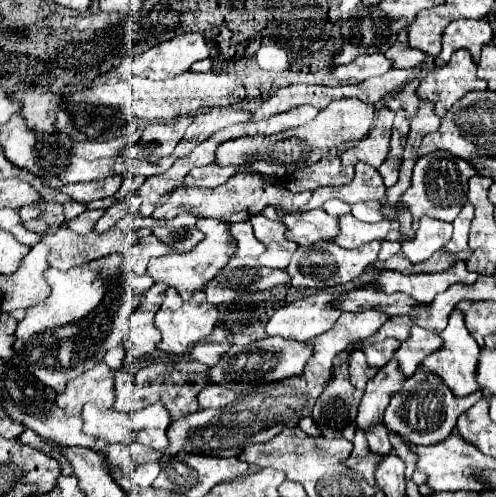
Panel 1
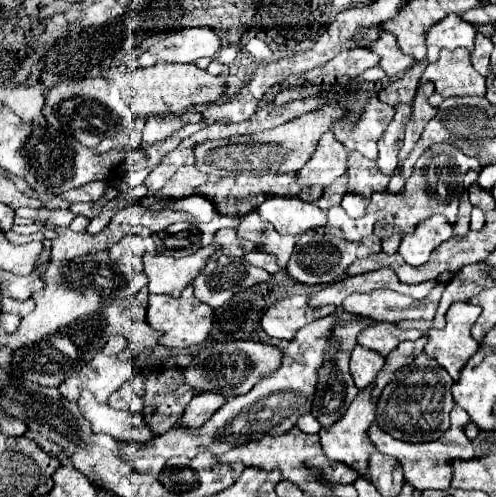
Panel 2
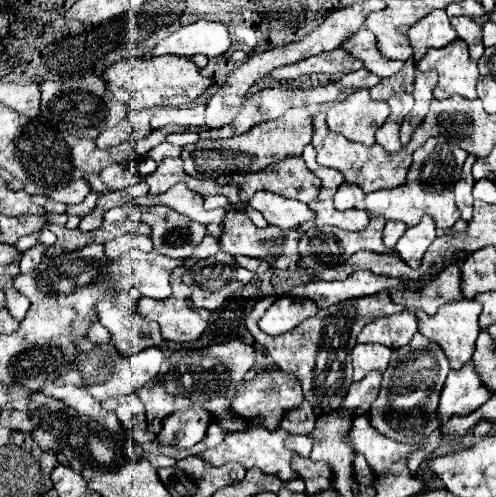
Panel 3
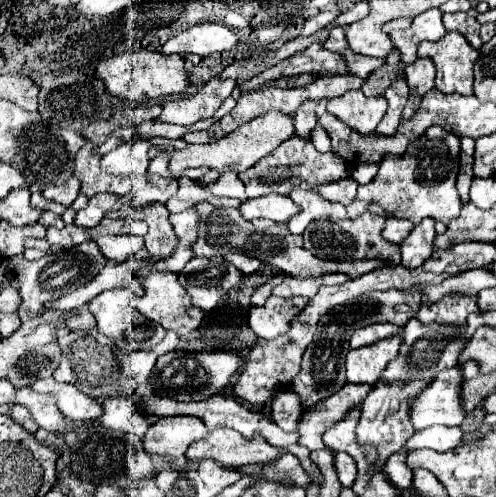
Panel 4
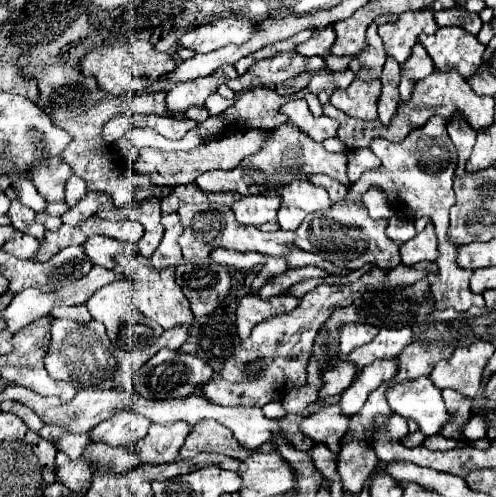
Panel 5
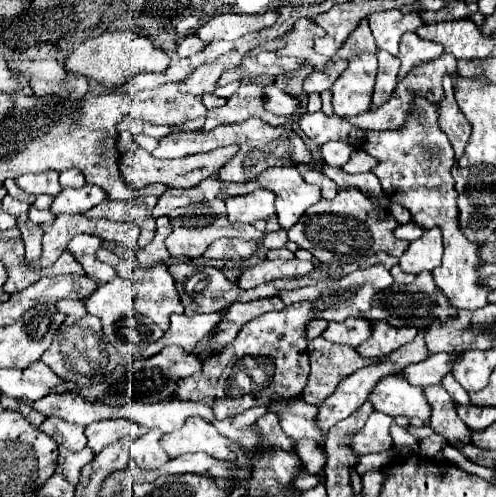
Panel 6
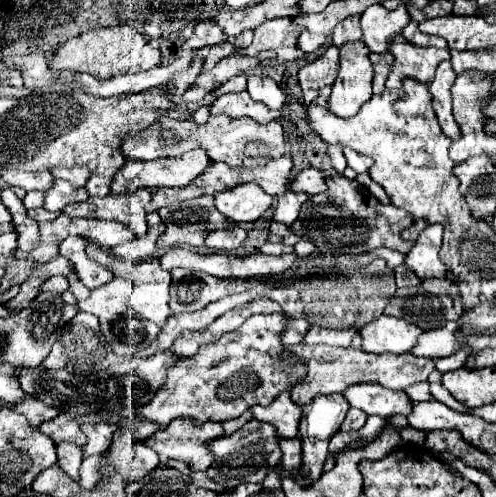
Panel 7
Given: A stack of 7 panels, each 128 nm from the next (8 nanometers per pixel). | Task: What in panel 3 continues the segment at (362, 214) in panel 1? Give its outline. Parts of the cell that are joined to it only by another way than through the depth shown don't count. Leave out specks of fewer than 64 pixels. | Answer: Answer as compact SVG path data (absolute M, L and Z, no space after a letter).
M344 184L338 192L336 192L336 196L334 196L334 206L336 206L336 210L352 210L354 208L354 204L358 202L358 200L362 200L364 198L364 192L354 184Z

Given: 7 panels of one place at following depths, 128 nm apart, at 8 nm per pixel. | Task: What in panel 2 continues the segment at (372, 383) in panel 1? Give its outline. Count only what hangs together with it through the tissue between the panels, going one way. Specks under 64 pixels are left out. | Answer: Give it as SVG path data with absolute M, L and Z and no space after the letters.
M372 384L366 390L358 392L358 396L354 398L354 402L346 410L346 414L336 424L332 424L330 428L322 428L318 434L324 454L328 458L340 460L340 462L348 464L350 468L358 470L360 474L364 474L368 468L368 456L372 456L372 452L376 452L376 446L368 440L368 424L372 424L376 418L376 402L372 400L370 392L372 392Z

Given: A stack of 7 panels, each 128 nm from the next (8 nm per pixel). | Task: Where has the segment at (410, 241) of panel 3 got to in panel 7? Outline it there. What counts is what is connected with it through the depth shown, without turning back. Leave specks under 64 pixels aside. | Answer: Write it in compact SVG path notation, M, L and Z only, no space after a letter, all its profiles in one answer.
M432 224L420 232L418 240L406 254L404 264L418 276L418 278L446 278L446 266L440 262L438 252L442 246L442 226Z

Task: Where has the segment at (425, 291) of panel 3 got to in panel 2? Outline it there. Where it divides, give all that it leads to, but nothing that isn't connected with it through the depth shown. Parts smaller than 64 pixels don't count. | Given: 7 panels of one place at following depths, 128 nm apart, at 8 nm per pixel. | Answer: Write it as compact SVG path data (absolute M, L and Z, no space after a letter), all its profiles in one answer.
M438 284L432 294L424 300L412 300L392 290L376 290L370 294L352 294L342 302L342 308L356 316L368 316L384 322L398 322L398 320L432 320L436 314L436 306L444 286Z

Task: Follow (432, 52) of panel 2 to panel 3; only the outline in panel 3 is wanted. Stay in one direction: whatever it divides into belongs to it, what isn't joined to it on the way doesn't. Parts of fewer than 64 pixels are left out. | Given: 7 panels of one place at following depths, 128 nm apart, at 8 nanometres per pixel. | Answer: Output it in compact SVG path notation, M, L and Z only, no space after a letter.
M434 10L410 28L408 38L414 46L414 60L420 60L426 56L428 48L444 48L458 40L458 32L452 28L446 10Z

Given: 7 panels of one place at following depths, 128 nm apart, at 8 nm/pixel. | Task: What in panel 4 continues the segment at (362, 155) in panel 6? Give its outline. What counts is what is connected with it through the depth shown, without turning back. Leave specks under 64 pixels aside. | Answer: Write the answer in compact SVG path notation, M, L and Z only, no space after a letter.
M366 164L366 166L358 166L358 168L352 172L352 176L354 176L354 180L356 180L358 184L368 184L368 182L372 182L372 178L376 176L376 172L378 172L378 166L376 166L376 164Z

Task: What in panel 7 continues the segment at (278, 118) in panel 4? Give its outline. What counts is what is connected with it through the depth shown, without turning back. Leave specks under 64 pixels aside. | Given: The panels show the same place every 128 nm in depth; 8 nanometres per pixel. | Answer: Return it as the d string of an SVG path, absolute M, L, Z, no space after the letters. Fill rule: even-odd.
M190 150L184 156L178 158L157 158L150 161L134 161L127 159L124 165L116 172L114 182L112 182L112 192L124 194L124 192L134 192L146 187L184 187L192 184L196 176L204 172L208 164L208 156L204 150ZM130 182L130 184L128 184Z

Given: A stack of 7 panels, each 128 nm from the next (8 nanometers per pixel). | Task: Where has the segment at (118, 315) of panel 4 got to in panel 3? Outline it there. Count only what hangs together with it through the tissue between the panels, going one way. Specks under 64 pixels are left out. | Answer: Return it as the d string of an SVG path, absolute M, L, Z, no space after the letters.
M120 292L112 302L100 302L96 310L100 324L112 334L112 344L124 356L132 356L148 346L162 344L160 326L138 314L138 304L130 292Z

